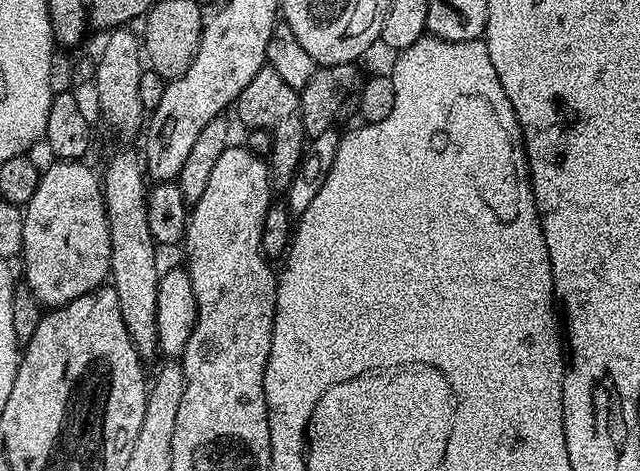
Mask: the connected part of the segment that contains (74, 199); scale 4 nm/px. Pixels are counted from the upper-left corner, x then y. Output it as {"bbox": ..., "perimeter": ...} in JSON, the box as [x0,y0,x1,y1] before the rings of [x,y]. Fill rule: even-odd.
{"bbox":[20,161,112,309],"perimeter":[[[54,161],[51,167],[41,172],[36,185],[36,193],[32,193],[32,197],[24,205],[22,216],[24,217],[24,245],[22,246],[22,254],[20,256],[20,264],[26,270],[26,279],[24,286],[31,291],[35,302],[46,309],[62,307],[68,301],[76,301],[76,297],[84,297],[89,291],[95,291],[97,287],[103,286],[107,282],[110,274],[110,258],[112,257],[112,249],[110,248],[110,226],[108,225],[108,217],[106,216],[106,198],[102,196],[102,183],[94,176],[94,171],[82,161]]]}

